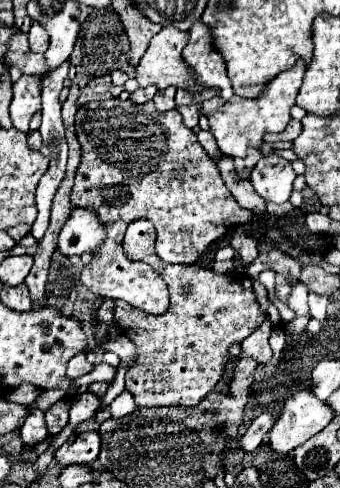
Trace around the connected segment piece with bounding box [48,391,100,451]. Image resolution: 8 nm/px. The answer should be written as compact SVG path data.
M86 391L86 393L78 395L74 399L72 407L70 407L70 421L68 421L68 425L62 429L60 435L56 435L56 437L50 439L48 451L60 449L70 439L70 435L74 435L74 431L80 427L80 423L84 423L86 419L90 419L98 409L100 409L100 399L94 393Z

